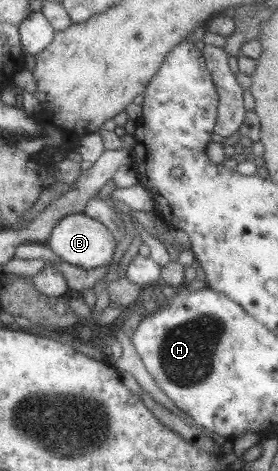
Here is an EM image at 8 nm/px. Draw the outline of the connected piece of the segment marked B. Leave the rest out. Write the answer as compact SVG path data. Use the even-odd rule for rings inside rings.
M82 212L69 214L59 219L55 223L49 241L46 246L49 247L63 262L68 262L73 266L84 268L85 270L106 266L111 261L115 244L115 236L104 224L101 224L93 217L86 216Z

